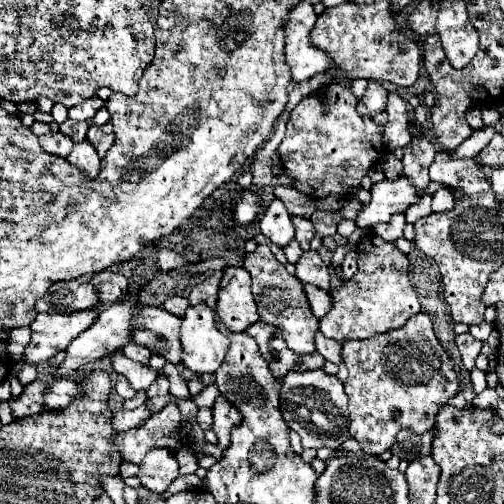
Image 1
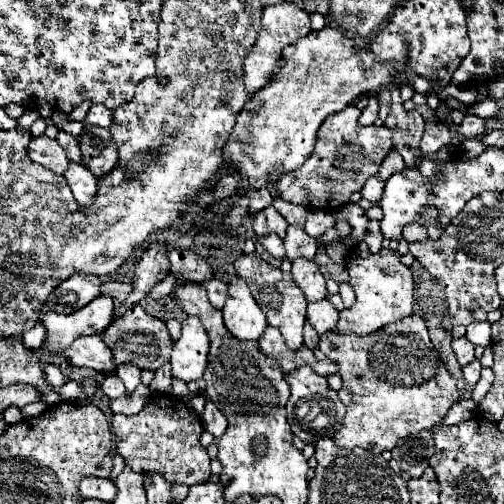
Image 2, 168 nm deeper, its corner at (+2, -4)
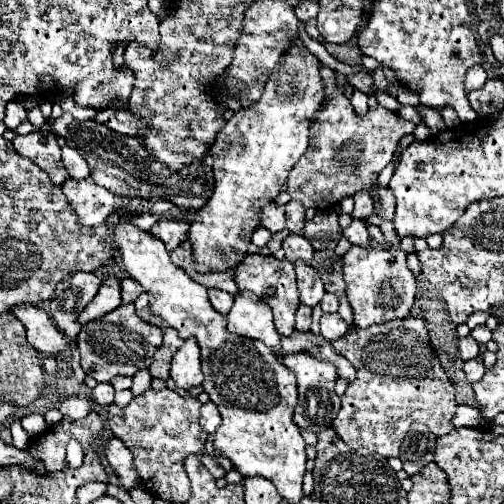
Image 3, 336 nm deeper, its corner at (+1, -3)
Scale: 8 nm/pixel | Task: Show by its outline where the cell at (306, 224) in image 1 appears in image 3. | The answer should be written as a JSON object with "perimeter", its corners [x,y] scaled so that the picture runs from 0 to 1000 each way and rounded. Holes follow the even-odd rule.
{"perimeter":[[[575,462],[563,478],[560,478],[560,494],[567,502],[567,514],[571,518],[587,518],[587,514],[599,514],[603,522],[619,522],[623,514],[623,494],[619,494],[619,482],[603,470],[603,466],[587,466],[587,462]]]}

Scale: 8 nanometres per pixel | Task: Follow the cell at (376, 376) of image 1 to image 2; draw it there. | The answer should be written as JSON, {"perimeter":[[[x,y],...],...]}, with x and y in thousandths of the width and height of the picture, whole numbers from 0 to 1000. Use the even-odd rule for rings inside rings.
{"perimeter":[[[827,623],[728,667],[649,659],[633,671],[633,690],[673,722],[681,750],[673,790],[688,821],[661,865],[665,881],[681,889],[712,885],[740,901],[780,893],[792,869],[867,849],[887,813],[911,794],[903,754],[875,722],[851,675],[843,635]]]}

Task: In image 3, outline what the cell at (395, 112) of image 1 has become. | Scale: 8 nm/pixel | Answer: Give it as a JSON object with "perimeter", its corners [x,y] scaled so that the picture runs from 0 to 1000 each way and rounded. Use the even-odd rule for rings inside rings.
{"perimeter":[[[706,145],[706,149],[690,153],[690,165],[694,165],[702,177],[722,181],[722,185],[730,185],[730,188],[738,188],[738,192],[742,192],[742,185],[746,185],[742,161],[738,161],[738,153],[734,153],[730,145]]]}

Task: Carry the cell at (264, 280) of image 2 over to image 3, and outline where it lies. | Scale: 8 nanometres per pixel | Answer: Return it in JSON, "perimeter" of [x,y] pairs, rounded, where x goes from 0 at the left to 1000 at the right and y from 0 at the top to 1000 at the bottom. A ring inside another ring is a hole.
{"perimeter":[[[488,506],[484,518],[464,534],[464,558],[472,569],[488,569],[504,585],[512,585],[528,605],[536,605],[544,621],[544,645],[548,657],[563,669],[579,665],[583,657],[583,629],[587,629],[587,609],[595,605],[591,593],[591,569],[587,569],[587,546],[583,546],[583,526],[571,514],[548,514],[548,510],[520,510],[520,506]]]}

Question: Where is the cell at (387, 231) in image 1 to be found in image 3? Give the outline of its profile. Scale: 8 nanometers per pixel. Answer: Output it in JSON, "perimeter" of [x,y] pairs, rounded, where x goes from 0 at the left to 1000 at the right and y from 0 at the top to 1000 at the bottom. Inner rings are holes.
{"perimeter":[[[702,435],[694,442],[694,450],[687,450],[679,458],[679,466],[698,482],[698,486],[730,486],[734,482],[734,462],[730,462],[730,446],[718,435]]]}

